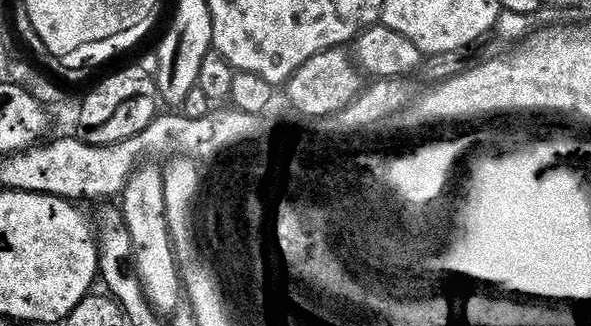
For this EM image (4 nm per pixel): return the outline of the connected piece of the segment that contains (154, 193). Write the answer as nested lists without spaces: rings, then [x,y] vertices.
[[[142,166],[132,172],[122,192],[122,210],[132,242],[134,270],[140,279],[144,296],[153,308],[176,307],[182,303],[180,268],[172,252],[172,239],[168,236],[168,218],[164,212],[165,176],[152,167]]]

